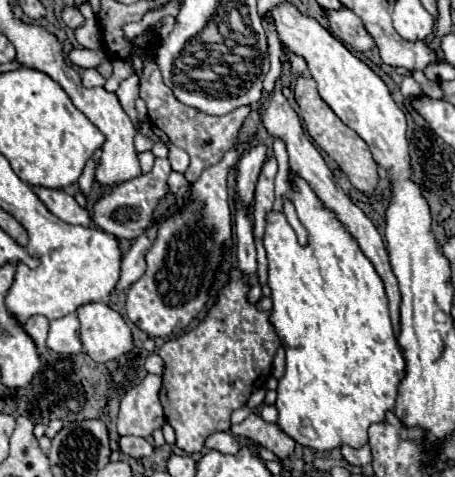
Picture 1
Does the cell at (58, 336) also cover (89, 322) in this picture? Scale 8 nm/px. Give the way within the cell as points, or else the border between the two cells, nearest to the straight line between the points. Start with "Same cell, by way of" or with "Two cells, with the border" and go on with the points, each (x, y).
Two cells, with the border (76, 313), (78, 315), (78, 320), (80, 321), (79, 333), (82, 341), (83, 351)

